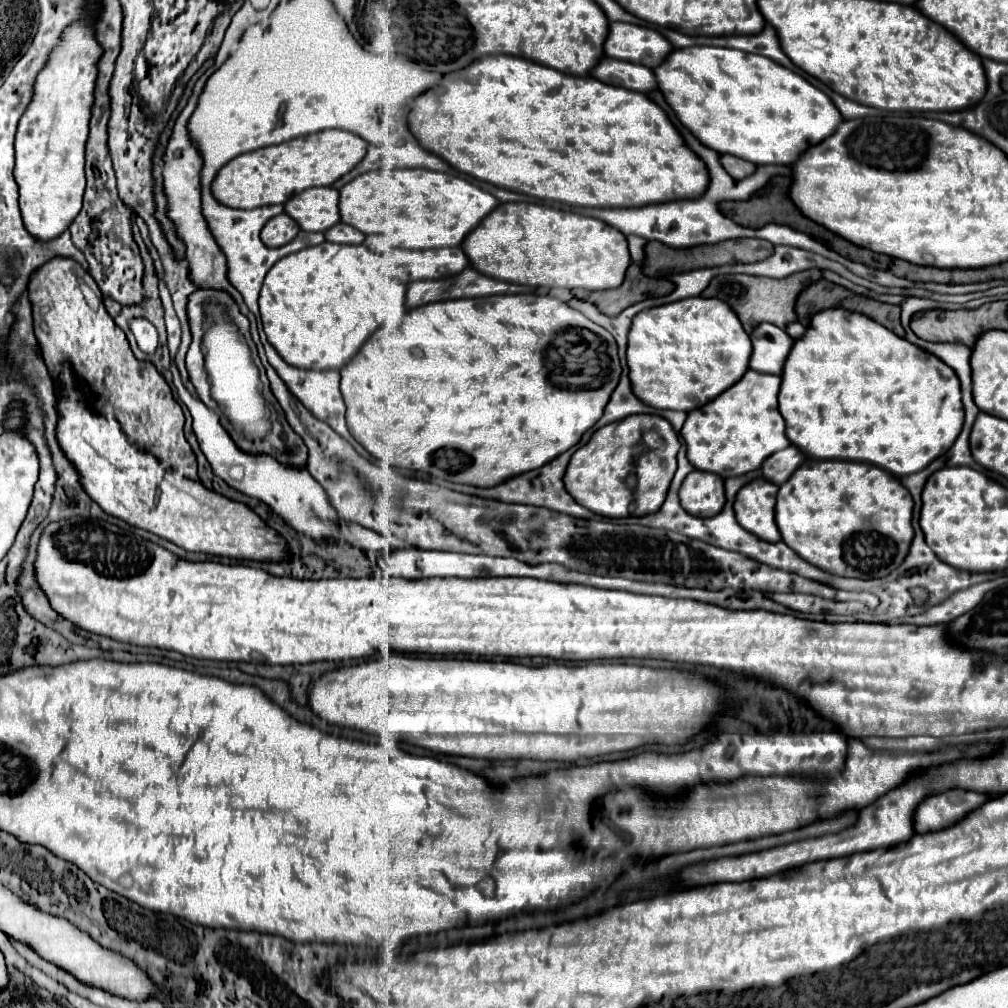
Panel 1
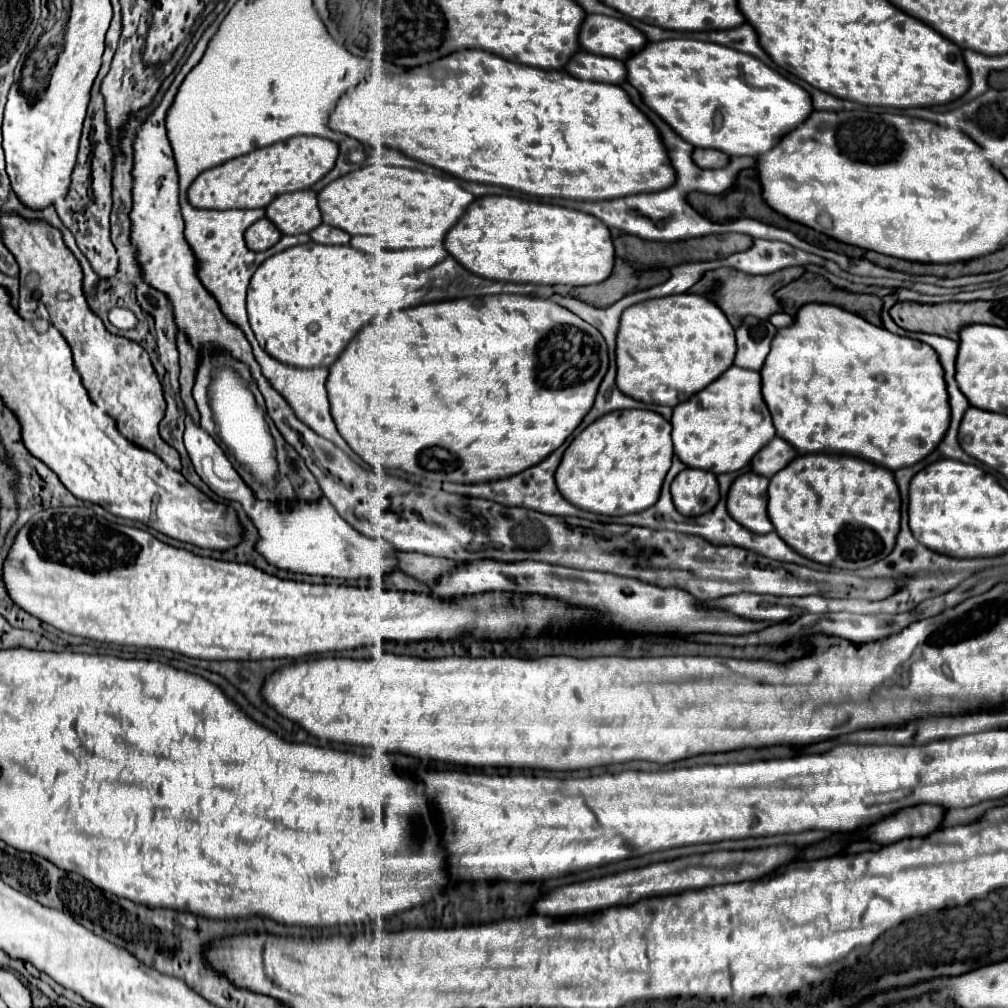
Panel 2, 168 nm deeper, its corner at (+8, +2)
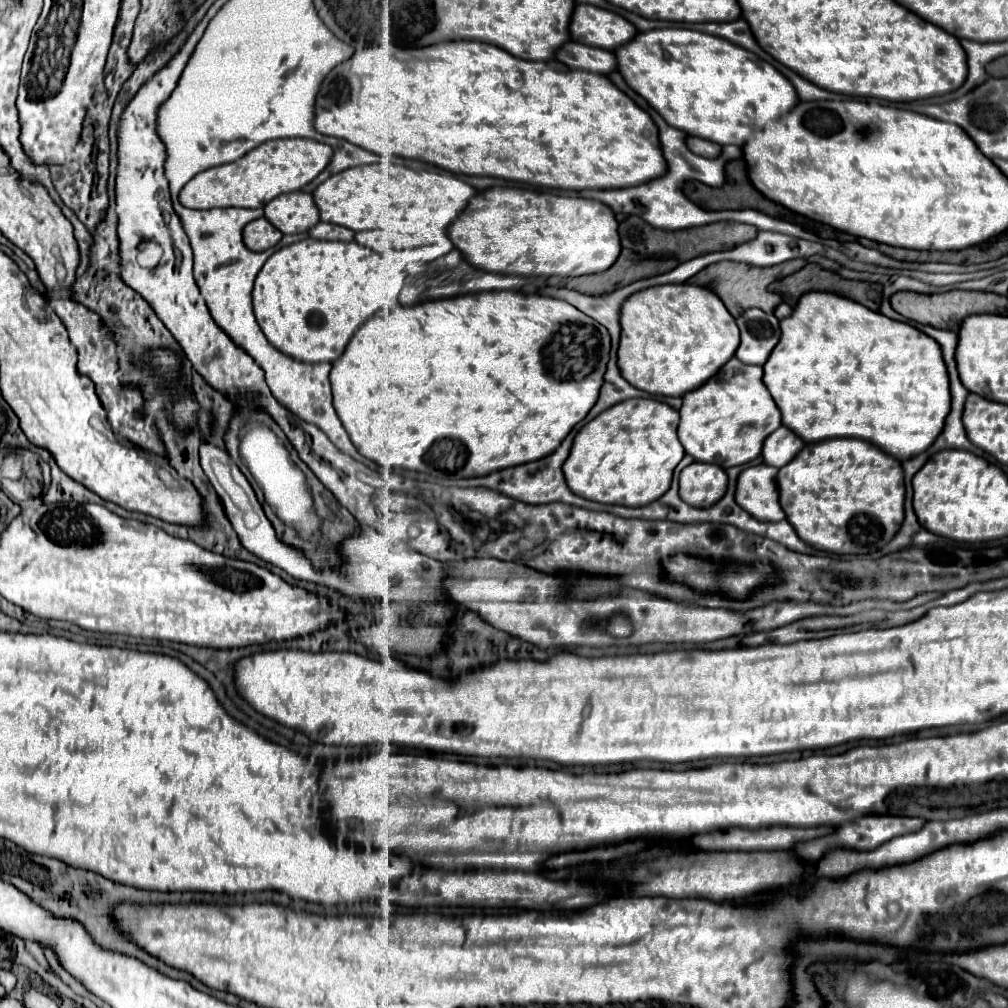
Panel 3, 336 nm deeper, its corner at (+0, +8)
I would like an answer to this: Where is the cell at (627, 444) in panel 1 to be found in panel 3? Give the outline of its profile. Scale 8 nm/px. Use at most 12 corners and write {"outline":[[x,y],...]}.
{"outline":[[624,400],[574,436],[576,496],[644,506],[684,456],[678,412]]}

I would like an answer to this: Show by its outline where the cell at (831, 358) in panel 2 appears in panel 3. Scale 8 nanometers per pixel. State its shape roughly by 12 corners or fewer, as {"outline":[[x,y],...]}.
{"outline":[[832,292],[764,384],[804,442],[898,460],[950,412],[940,344]]}

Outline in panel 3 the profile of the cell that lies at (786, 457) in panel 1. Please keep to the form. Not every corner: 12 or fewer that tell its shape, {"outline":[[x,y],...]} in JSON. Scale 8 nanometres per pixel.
{"outline":[[780,426],[764,440],[766,464],[782,468],[804,440]]}

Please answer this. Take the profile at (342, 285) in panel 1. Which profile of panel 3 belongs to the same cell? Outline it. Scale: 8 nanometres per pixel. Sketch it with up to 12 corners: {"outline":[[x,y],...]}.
{"outline":[[300,240],[256,276],[256,320],[334,362],[406,272],[356,242]]}

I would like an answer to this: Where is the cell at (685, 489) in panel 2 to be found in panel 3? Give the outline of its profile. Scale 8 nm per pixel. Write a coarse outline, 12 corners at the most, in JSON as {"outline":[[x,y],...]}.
{"outline":[[692,462],[680,472],[680,498],[716,504],[728,486],[724,468]]}

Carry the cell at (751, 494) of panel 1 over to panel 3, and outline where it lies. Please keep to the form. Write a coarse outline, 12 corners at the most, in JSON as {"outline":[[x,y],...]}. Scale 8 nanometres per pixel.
{"outline":[[758,464],[738,476],[736,502],[760,522],[786,518],[778,468]]}

